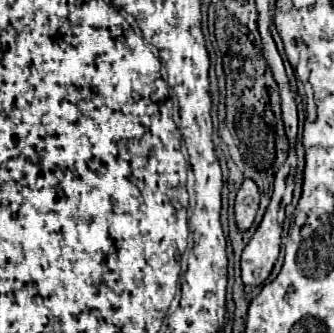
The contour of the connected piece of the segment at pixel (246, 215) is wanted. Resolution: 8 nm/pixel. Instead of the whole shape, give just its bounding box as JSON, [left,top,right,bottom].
[234,180,260,232]

